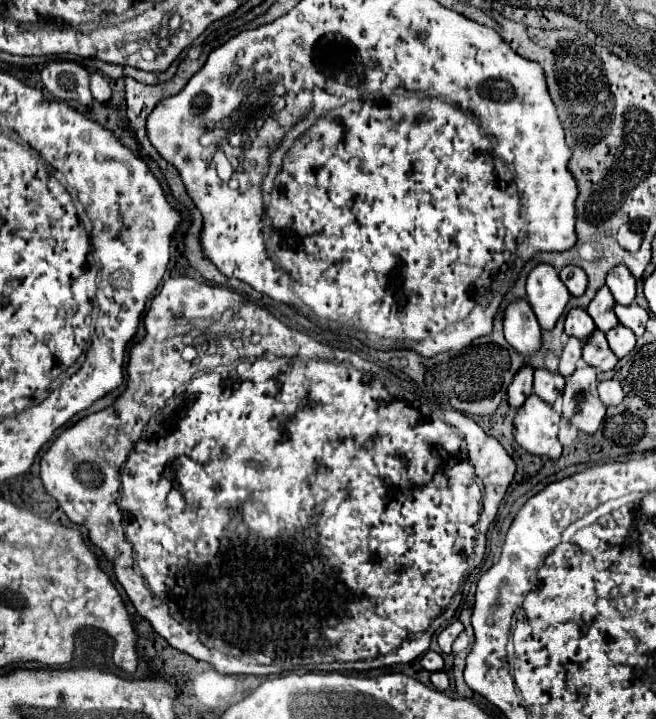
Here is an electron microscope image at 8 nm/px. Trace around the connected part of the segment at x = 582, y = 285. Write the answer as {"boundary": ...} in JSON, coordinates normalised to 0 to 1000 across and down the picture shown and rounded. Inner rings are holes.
{"boundary":[[[877,370],[855,373],[852,384],[855,384],[858,395],[867,401],[870,409],[886,412],[892,406],[892,401],[895,401],[895,381],[886,373],[877,373]]]}

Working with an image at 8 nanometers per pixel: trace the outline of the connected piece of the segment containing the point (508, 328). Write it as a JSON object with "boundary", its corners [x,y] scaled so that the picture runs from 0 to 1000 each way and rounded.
{"boundary":[[[800,414],[776,420],[767,442],[770,473],[797,495],[806,495],[825,481],[825,456],[813,437],[813,428]]]}

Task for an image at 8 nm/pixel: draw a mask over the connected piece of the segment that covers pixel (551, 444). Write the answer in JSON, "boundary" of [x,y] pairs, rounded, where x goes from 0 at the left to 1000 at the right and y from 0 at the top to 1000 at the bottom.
{"boundary":[[[809,548],[788,570],[782,590],[782,606],[794,623],[816,634],[855,634],[855,618],[849,612],[852,576],[840,562]]]}

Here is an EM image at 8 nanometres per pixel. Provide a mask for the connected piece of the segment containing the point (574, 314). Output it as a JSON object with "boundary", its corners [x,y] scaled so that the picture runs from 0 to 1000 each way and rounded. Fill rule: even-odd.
{"boundary":[[[870,428],[861,442],[861,465],[889,473],[907,459],[907,448],[889,428]]]}

